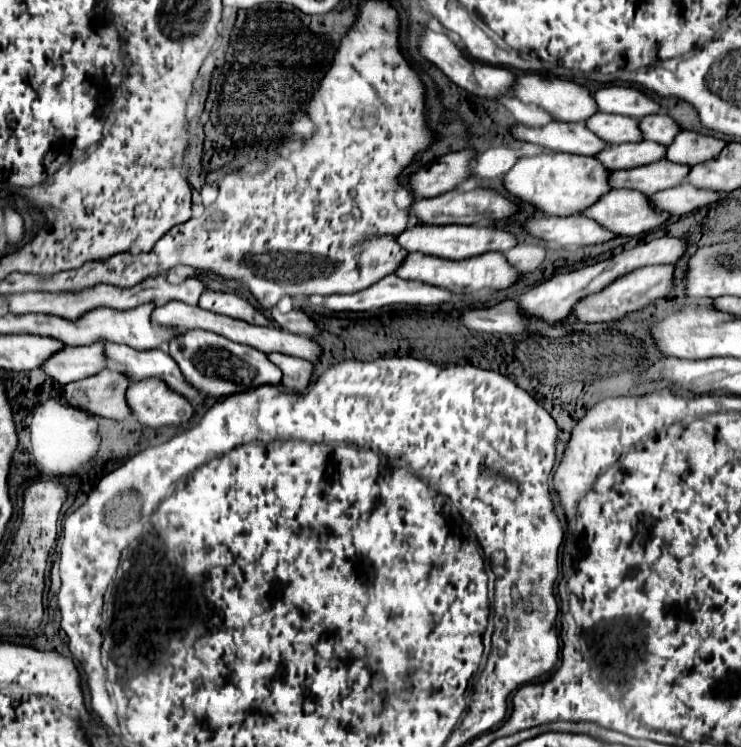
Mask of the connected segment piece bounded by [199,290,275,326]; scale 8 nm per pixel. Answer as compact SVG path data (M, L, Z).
M205 292L205 296L201 296L199 302L201 308L217 312L217 314L225 314L225 316L233 316L239 320L245 320L249 324L259 324L259 326L273 326L275 322L265 316L261 310L253 308L245 298L233 294L233 292Z

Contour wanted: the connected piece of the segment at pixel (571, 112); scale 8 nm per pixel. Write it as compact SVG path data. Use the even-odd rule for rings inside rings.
M521 74L521 76L517 76L515 88L513 88L513 96L519 98L521 102L541 106L551 116L555 116L555 120L561 120L561 122L585 122L587 118L591 118L593 114L599 112L593 94L585 86L579 86L579 84L571 82L571 80L555 78L555 76Z

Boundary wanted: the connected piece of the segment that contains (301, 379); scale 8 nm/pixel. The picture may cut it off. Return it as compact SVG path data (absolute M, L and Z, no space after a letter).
M279 352L269 354L269 360L283 370L283 388L293 390L293 392L303 392L311 384L311 374L315 368L311 362L285 356Z

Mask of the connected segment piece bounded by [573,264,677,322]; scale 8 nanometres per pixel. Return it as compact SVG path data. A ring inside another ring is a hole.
M665 264L665 266L645 266L639 268L637 272L631 272L631 276L625 276L617 282L613 282L613 286L609 286L605 292L599 292L597 296L589 296L585 300L581 300L581 304L575 304L573 312L579 318L579 322L611 322L611 320L619 320L629 312L641 310L649 304L653 304L659 298L665 298L667 294L671 294L671 290L675 288L675 266L673 264Z

